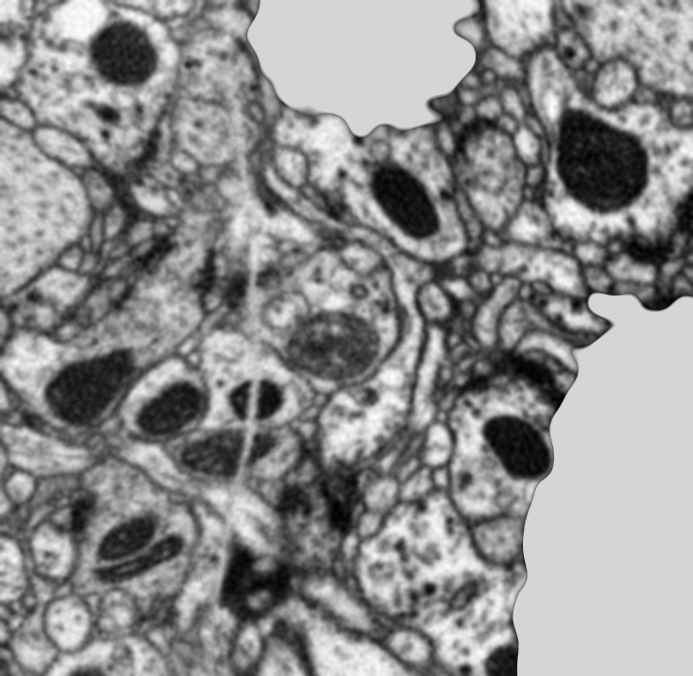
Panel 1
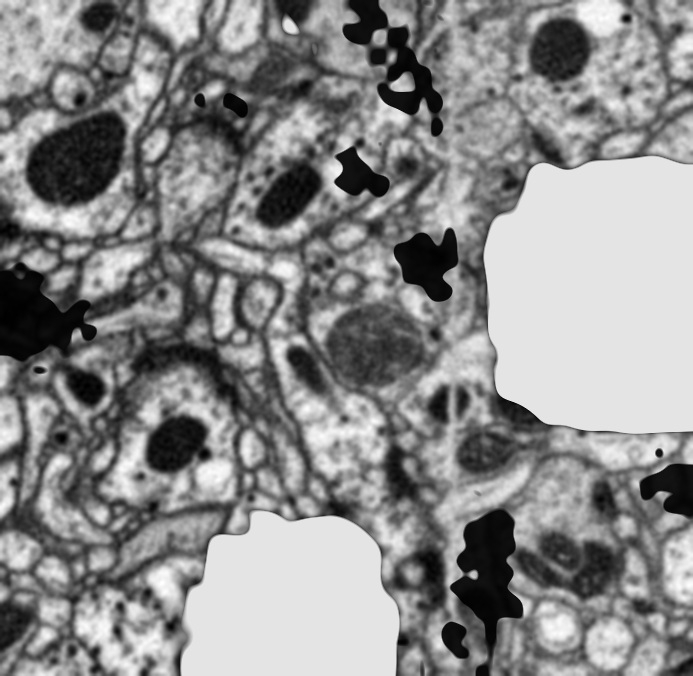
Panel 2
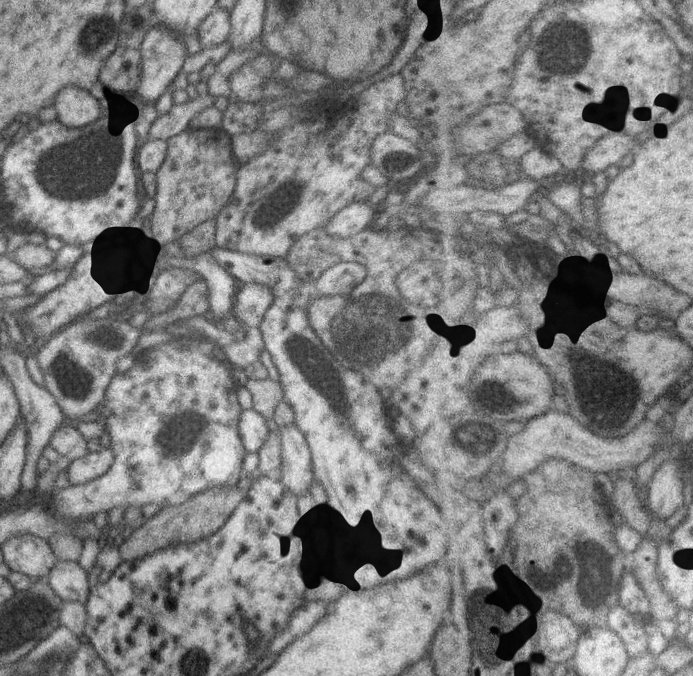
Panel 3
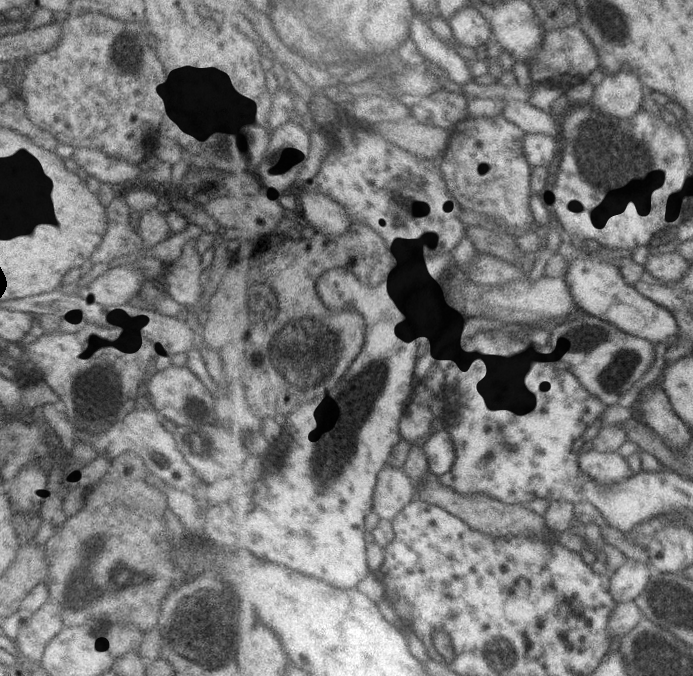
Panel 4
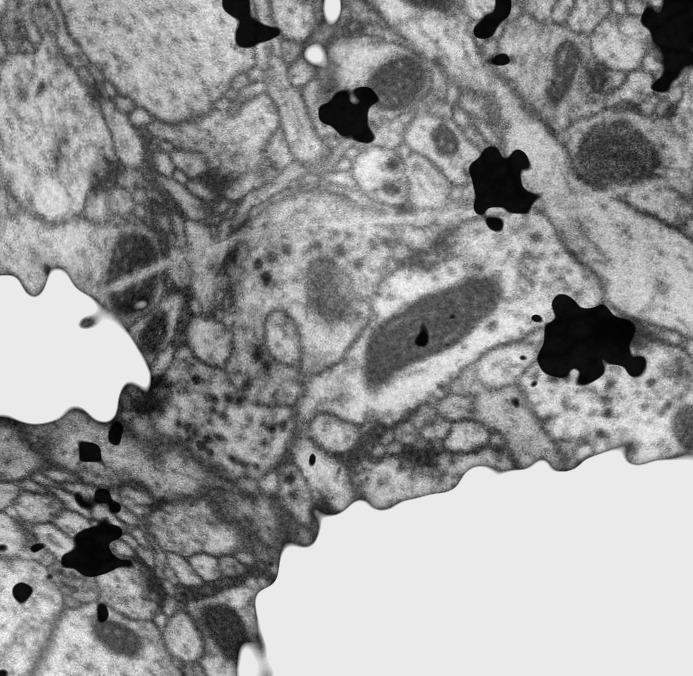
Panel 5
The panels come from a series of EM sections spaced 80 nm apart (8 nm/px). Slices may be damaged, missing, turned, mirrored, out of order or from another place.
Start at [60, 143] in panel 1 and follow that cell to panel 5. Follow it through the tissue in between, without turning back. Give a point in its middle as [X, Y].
[132, 151]

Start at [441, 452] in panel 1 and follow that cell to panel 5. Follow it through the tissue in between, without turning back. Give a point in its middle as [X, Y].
[466, 436]

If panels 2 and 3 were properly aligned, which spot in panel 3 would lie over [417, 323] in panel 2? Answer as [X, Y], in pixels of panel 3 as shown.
[408, 304]

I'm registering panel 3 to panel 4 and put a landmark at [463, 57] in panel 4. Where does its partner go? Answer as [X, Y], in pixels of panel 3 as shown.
[219, 62]

